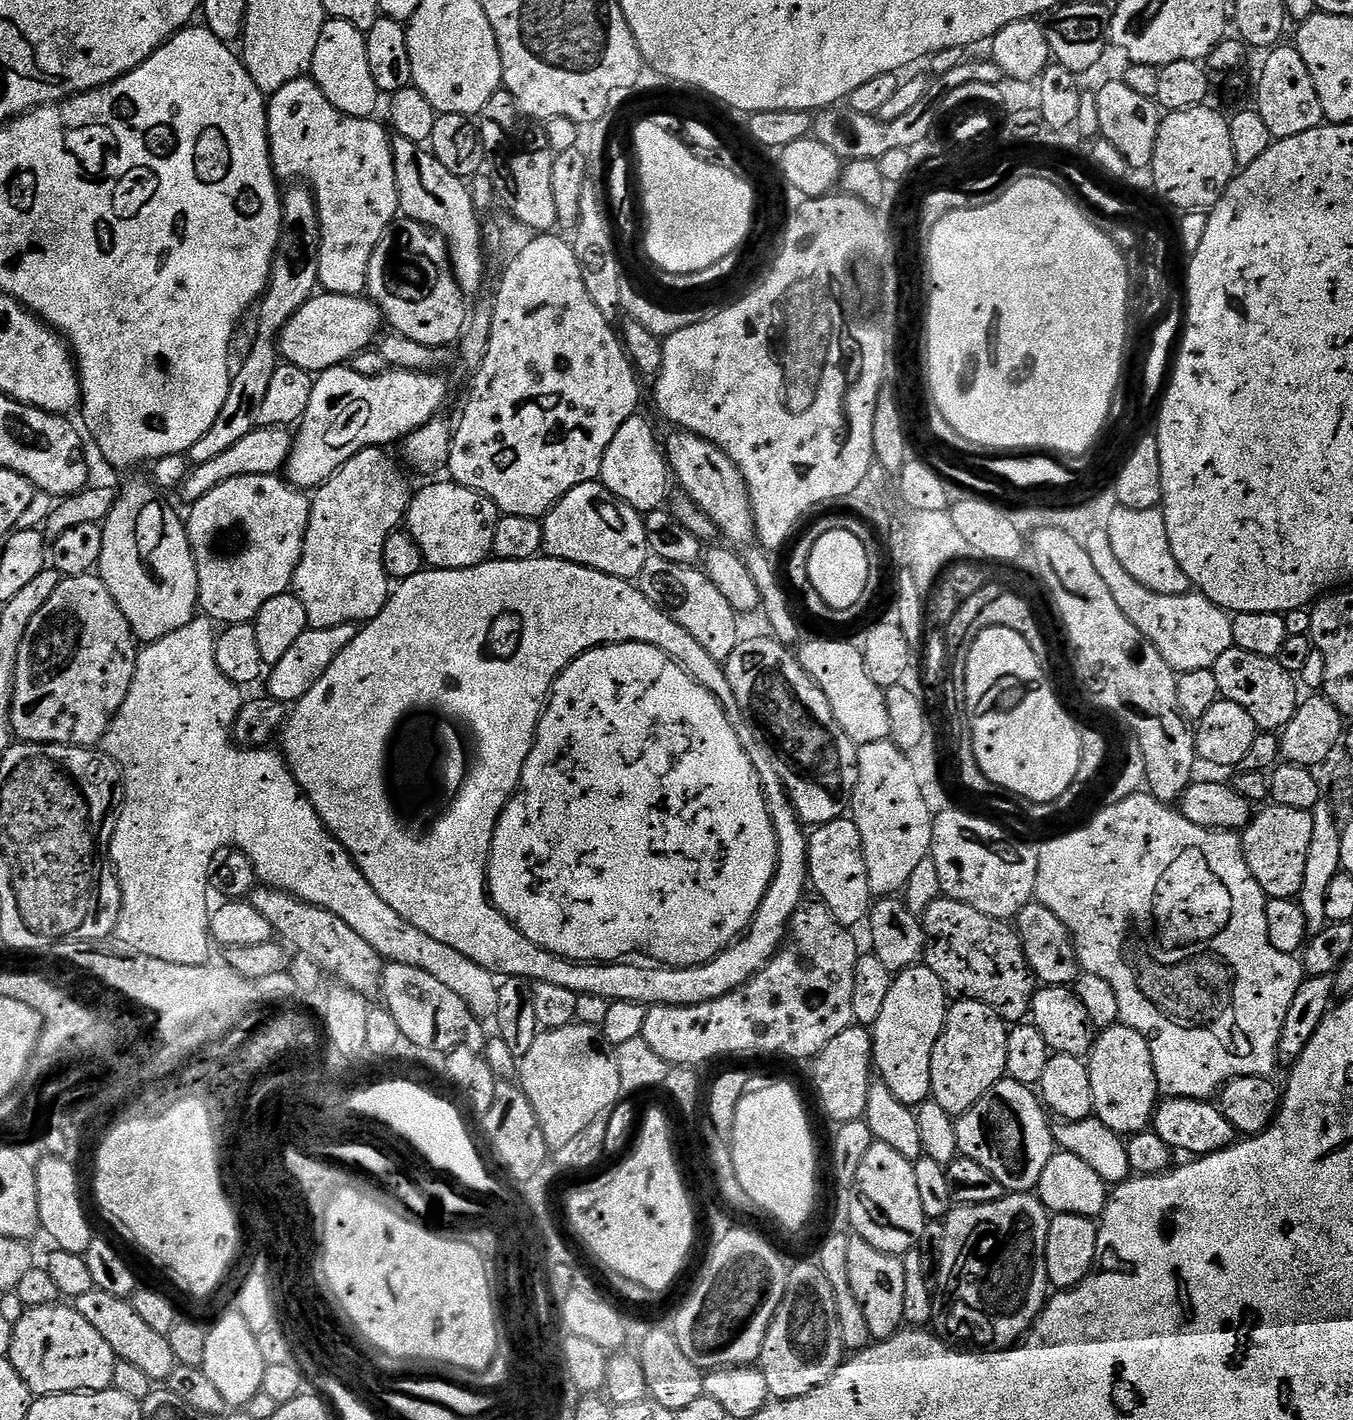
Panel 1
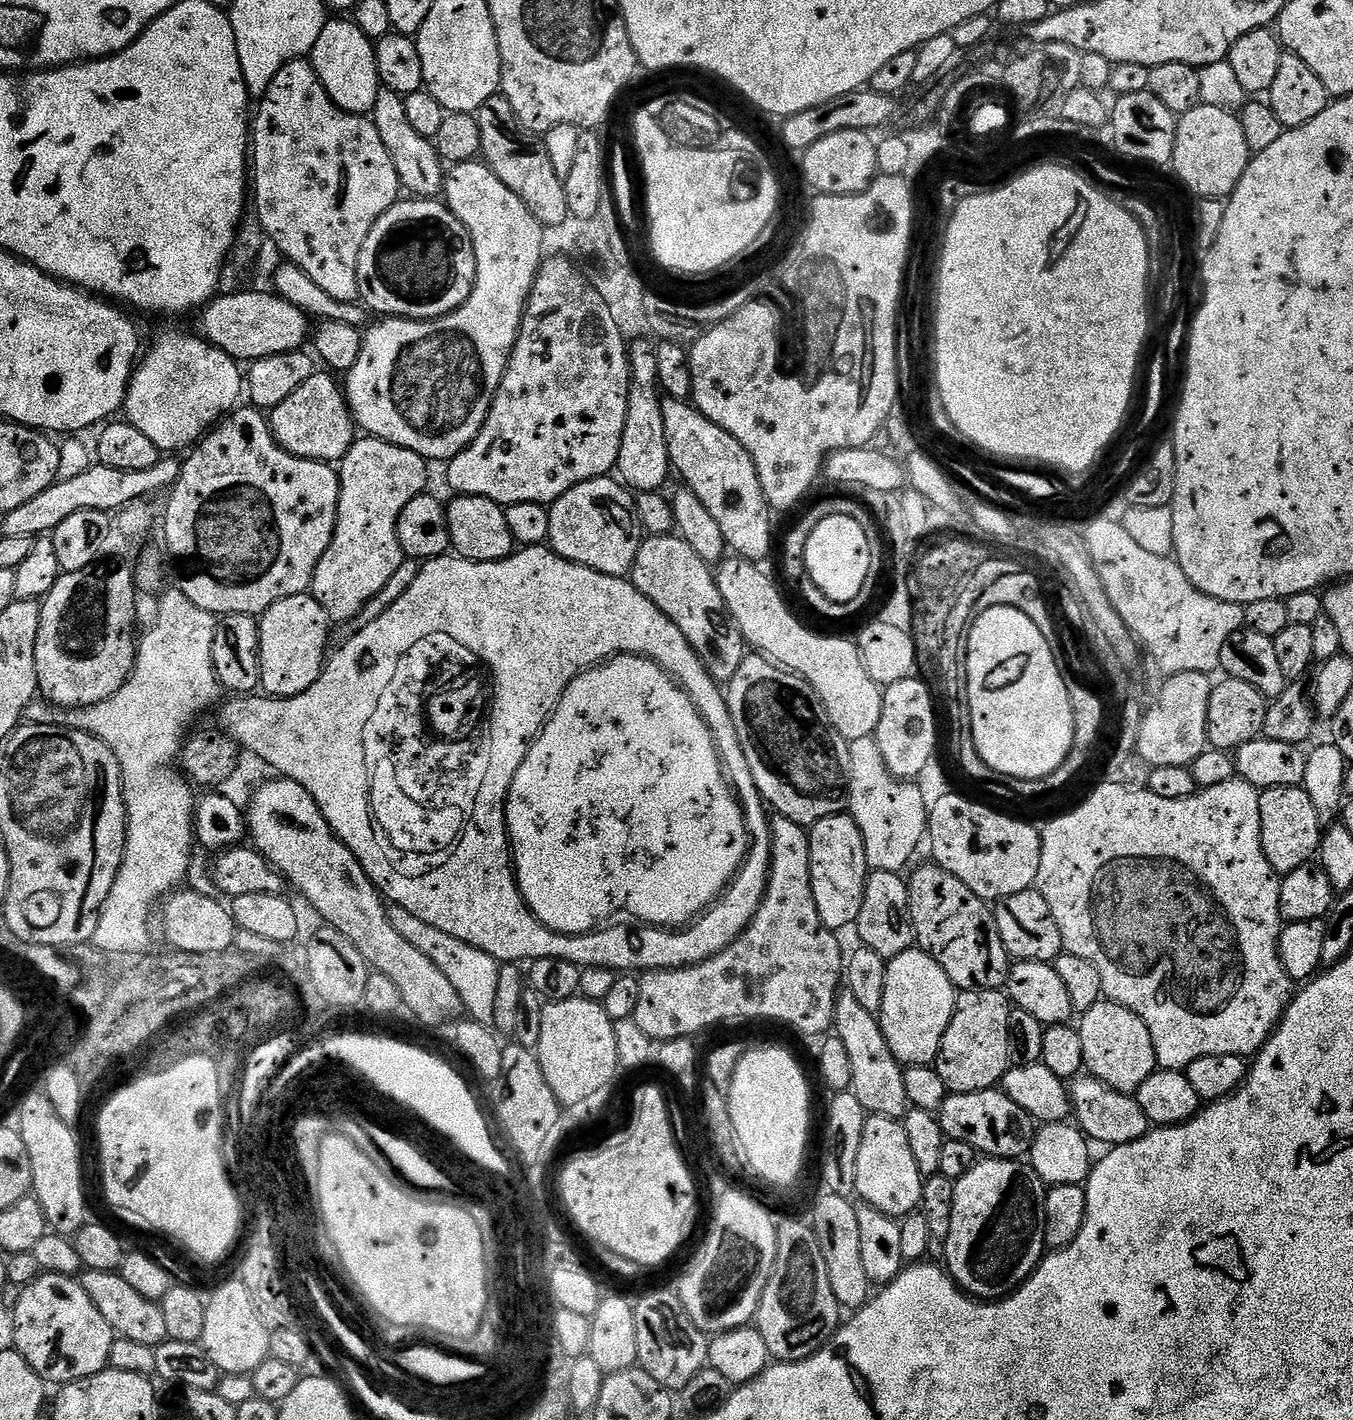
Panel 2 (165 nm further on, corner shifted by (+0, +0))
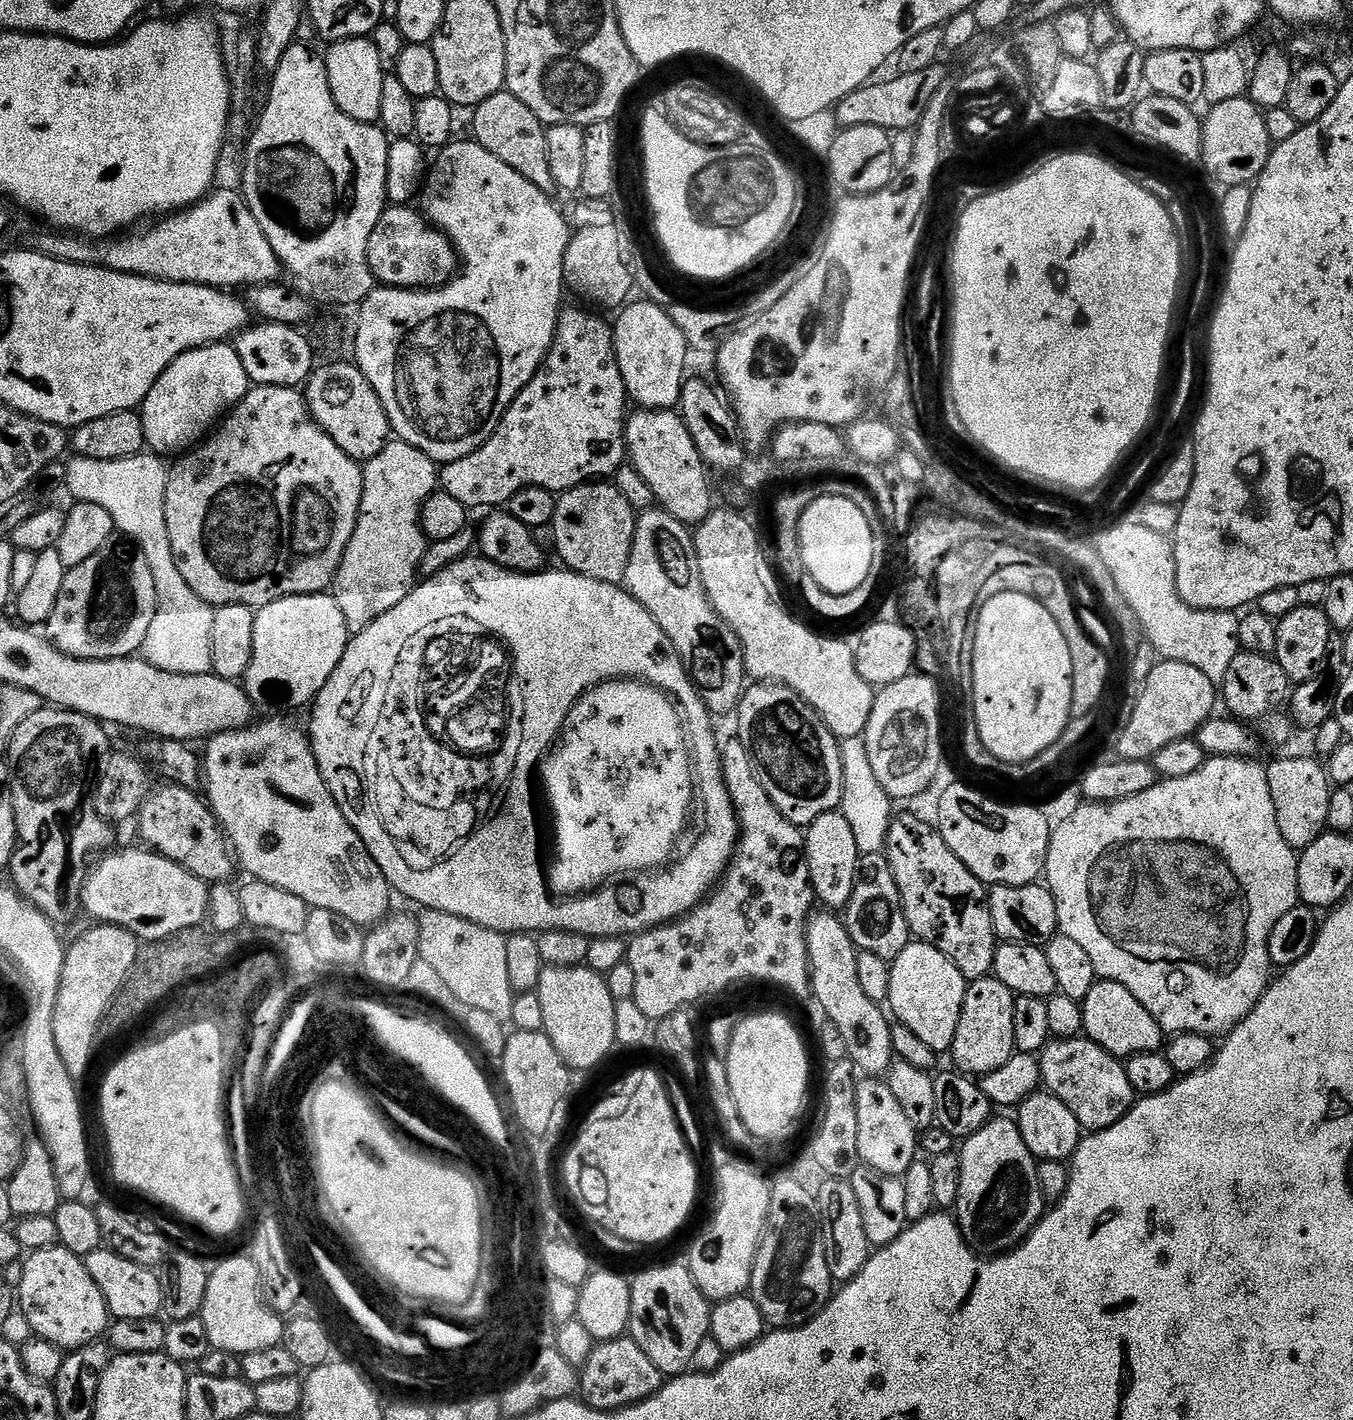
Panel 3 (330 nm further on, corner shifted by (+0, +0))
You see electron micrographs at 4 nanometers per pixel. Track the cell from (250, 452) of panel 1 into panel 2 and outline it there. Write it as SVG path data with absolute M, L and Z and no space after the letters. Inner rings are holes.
M318 370L286 402L270 412L272 437L287 452L303 460L317 460L323 464L335 465L358 439L356 421L348 409L348 397L344 394L341 381L331 371Z

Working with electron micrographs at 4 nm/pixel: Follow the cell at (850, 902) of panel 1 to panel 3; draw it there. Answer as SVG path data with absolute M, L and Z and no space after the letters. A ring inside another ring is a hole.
M827 812L818 818L814 818L812 824L807 825L804 838L804 857L808 860L808 869L810 870L810 882L812 890L817 901L820 900L825 909L843 910L847 908L850 898L854 894L854 886L860 875L860 851L858 842L854 842L854 830L850 830L850 822L846 822L843 812Z

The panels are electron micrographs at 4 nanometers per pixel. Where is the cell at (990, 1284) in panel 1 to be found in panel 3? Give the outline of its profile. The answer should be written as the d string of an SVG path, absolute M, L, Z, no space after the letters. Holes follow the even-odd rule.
M993 1118L959 1145L958 1155L961 1162L961 1178L954 1219L956 1225L960 1227L961 1234L964 1235L964 1243L973 1252L988 1258L1011 1252L1032 1233L1036 1223L1046 1211L1039 1186L1038 1161L1030 1154L1026 1142L1022 1142L1020 1127L1015 1119Z

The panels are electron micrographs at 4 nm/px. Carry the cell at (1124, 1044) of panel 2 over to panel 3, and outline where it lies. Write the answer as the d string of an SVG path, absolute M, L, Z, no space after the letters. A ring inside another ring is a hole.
M1097 979L1095 986L1086 994L1082 1002L1084 1013L1083 1035L1093 1040L1110 1055L1119 1058L1129 1058L1148 1053L1159 1053L1166 1040L1166 1033L1160 1028L1160 1023L1122 986L1113 980Z

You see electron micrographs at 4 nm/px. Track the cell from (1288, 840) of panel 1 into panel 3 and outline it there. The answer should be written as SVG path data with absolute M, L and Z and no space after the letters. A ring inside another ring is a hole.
M1284 756L1267 765L1270 798L1278 820L1278 830L1291 848L1297 850L1310 846L1324 835L1328 828L1330 798L1334 791L1325 765L1319 759L1309 756Z

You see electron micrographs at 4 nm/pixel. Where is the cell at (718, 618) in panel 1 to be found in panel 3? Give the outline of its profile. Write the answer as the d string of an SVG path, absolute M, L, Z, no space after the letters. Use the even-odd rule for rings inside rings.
M659 506L639 513L636 517L634 542L630 550L630 562L626 566L624 584L626 591L638 602L642 602L646 610L650 610L650 618L654 618L654 622L662 626L666 638L674 642L674 650L678 650L688 671L688 677L700 689L702 702L706 702L713 717L728 716L731 712L733 715L740 707L740 700L744 697L746 687L744 651L740 639L736 637L731 626L717 614L706 594L706 586L702 582L696 557L696 542L689 525L678 522Z

